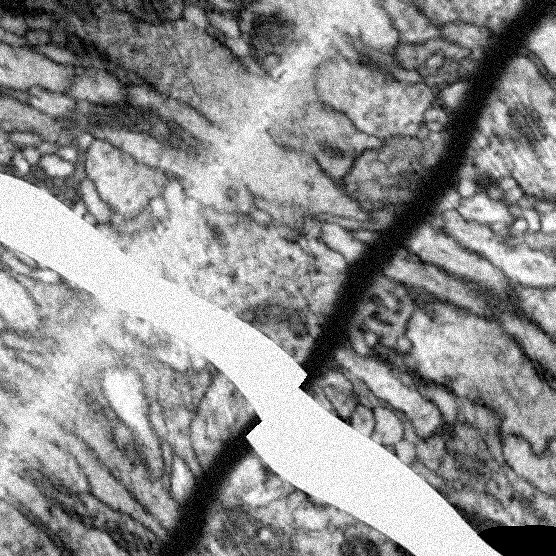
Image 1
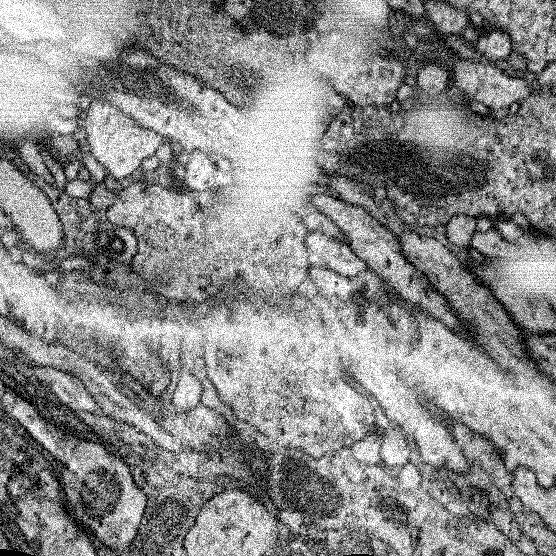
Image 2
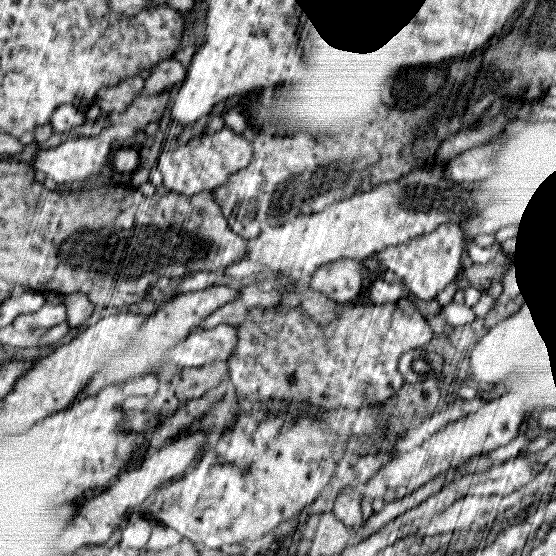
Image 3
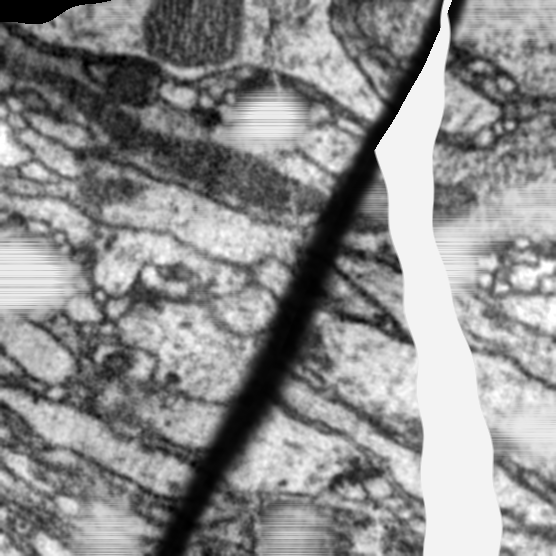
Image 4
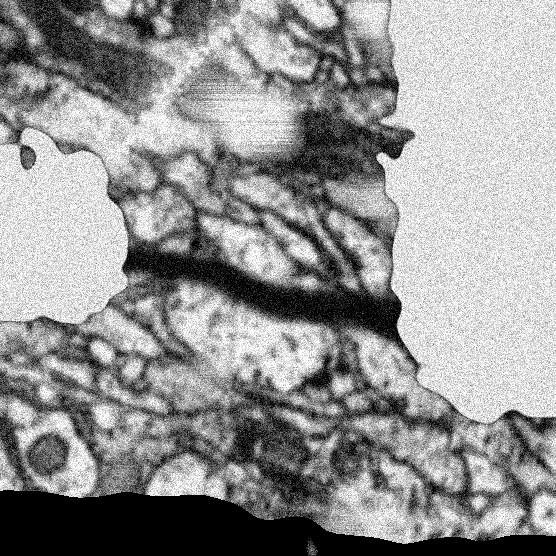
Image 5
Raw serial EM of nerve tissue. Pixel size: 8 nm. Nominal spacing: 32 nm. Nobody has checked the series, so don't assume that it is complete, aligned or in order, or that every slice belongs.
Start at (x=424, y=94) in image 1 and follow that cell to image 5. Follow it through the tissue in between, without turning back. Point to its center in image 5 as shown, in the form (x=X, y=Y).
(x=275, y=51)

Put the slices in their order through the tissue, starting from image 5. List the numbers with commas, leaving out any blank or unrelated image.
5, 4, 3, 2, 1

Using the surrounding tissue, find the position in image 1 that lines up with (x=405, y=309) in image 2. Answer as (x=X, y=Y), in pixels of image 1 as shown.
(x=387, y=285)

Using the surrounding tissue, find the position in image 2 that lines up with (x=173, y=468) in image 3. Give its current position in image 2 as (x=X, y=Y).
(x=364, y=381)

